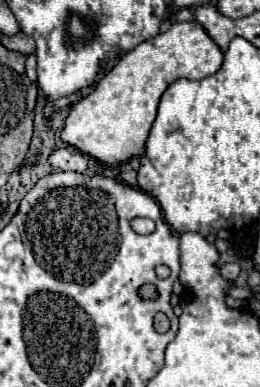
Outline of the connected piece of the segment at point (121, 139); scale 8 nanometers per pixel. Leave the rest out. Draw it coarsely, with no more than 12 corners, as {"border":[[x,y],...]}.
{"border":[[200,22],[118,58],[60,138],[114,166],[144,152],[164,90],[220,70]]}

